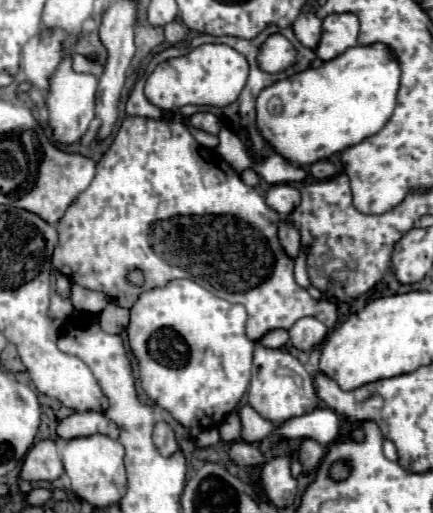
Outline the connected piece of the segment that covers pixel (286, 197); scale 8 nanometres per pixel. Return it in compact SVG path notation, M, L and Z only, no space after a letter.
M288 184L270 186L270 190L266 192L266 204L280 216L288 216L300 204L300 192L298 188Z

